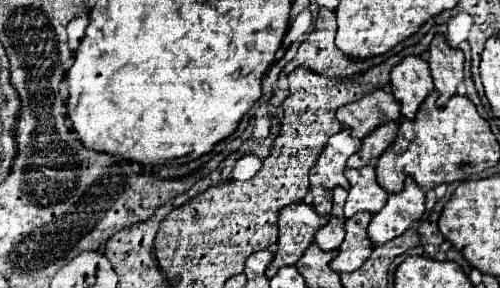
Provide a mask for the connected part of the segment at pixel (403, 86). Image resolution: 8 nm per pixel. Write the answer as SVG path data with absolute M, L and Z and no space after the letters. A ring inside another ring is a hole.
M416 55L404 57L390 73L390 87L396 101L402 105L402 115L414 119L418 107L434 89L428 63Z

